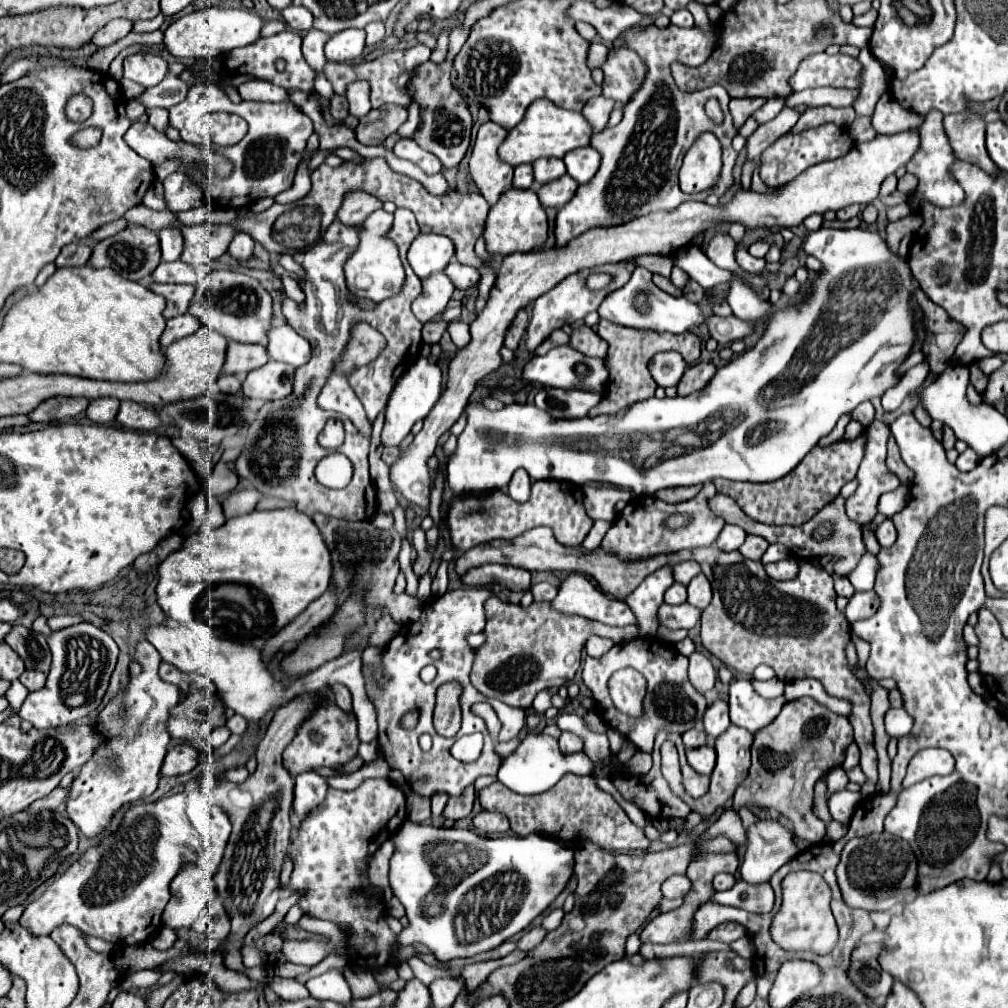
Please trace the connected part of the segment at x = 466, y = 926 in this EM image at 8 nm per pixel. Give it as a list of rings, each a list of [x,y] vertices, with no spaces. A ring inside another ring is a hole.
[[[406,821],[392,835],[392,841],[396,849],[390,859],[390,887],[406,907],[406,917],[410,917],[410,925],[398,935],[398,945],[422,943],[438,961],[474,957],[526,929],[562,893],[574,867],[572,849],[564,849],[558,841],[540,835],[484,837],[470,829],[444,829]]]

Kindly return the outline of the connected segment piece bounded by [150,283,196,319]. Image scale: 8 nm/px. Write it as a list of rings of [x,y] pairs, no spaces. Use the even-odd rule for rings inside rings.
[[[150,283],[150,289],[168,301],[164,309],[166,319],[188,313],[192,295],[196,291],[194,285],[162,285],[162,283]]]

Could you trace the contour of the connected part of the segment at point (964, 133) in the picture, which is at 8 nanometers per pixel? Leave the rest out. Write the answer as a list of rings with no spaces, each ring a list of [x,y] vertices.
[[[954,113],[954,115],[944,117],[944,129],[946,129],[948,141],[950,141],[956,157],[960,161],[982,167],[986,173],[996,175],[1000,169],[994,165],[994,161],[990,159],[990,155],[986,151],[984,127],[986,127],[986,123],[980,121],[980,117],[976,117],[976,121],[968,121],[968,125],[964,125],[964,113],[958,113],[958,115]]]

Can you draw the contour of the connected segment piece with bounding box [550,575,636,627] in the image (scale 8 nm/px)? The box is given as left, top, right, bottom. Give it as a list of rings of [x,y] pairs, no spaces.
[[[570,575],[558,589],[554,601],[550,601],[552,609],[564,615],[580,615],[586,619],[594,619],[606,625],[632,625],[636,623],[634,613],[624,601],[616,601],[606,597],[600,589],[596,589],[582,575]]]

